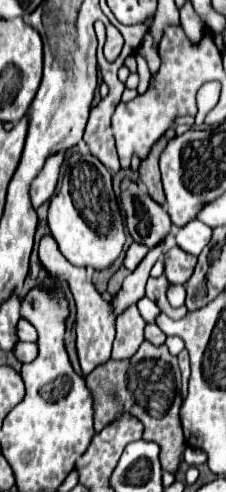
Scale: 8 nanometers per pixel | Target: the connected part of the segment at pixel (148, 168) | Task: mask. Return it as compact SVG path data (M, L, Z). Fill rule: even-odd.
M171 127L151 149L149 157L141 163L141 181L145 183L145 187L149 189L149 195L157 201L163 203L165 207L165 193L163 193L163 185L161 185L161 173L159 173L159 155L163 153L165 145L175 137L175 129Z

